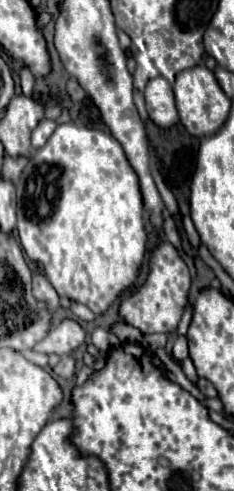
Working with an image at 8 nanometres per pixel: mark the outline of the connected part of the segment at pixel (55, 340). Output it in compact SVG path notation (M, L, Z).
M72 319L62 321L60 325L56 325L50 335L38 343L38 347L34 347L34 351L40 353L58 353L58 355L72 355L78 349L82 349L86 345L86 331Z

